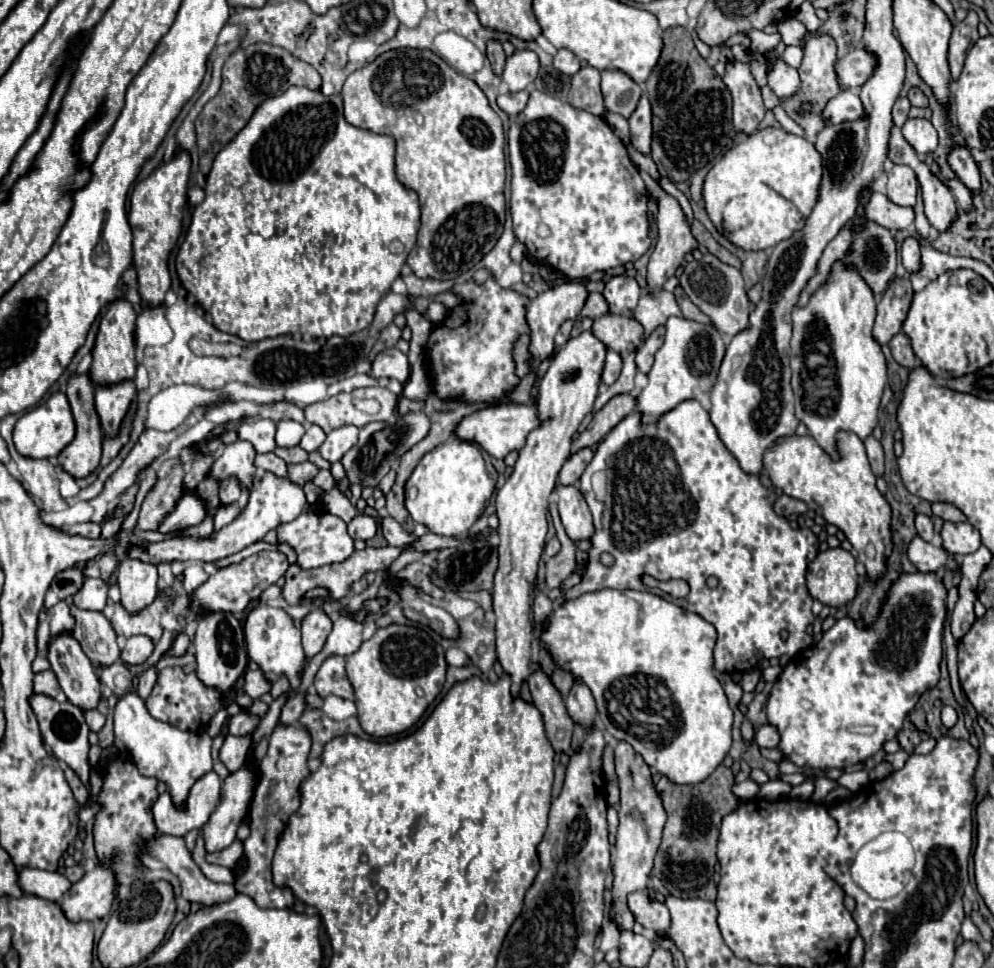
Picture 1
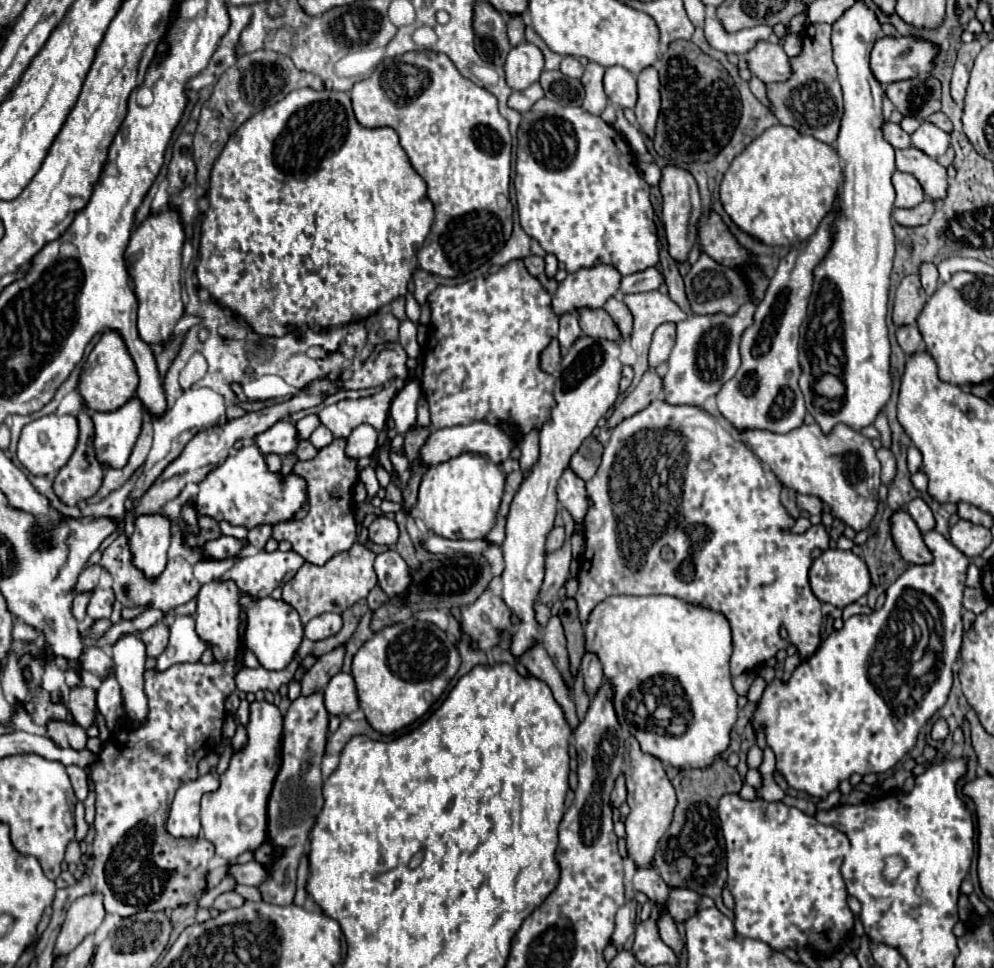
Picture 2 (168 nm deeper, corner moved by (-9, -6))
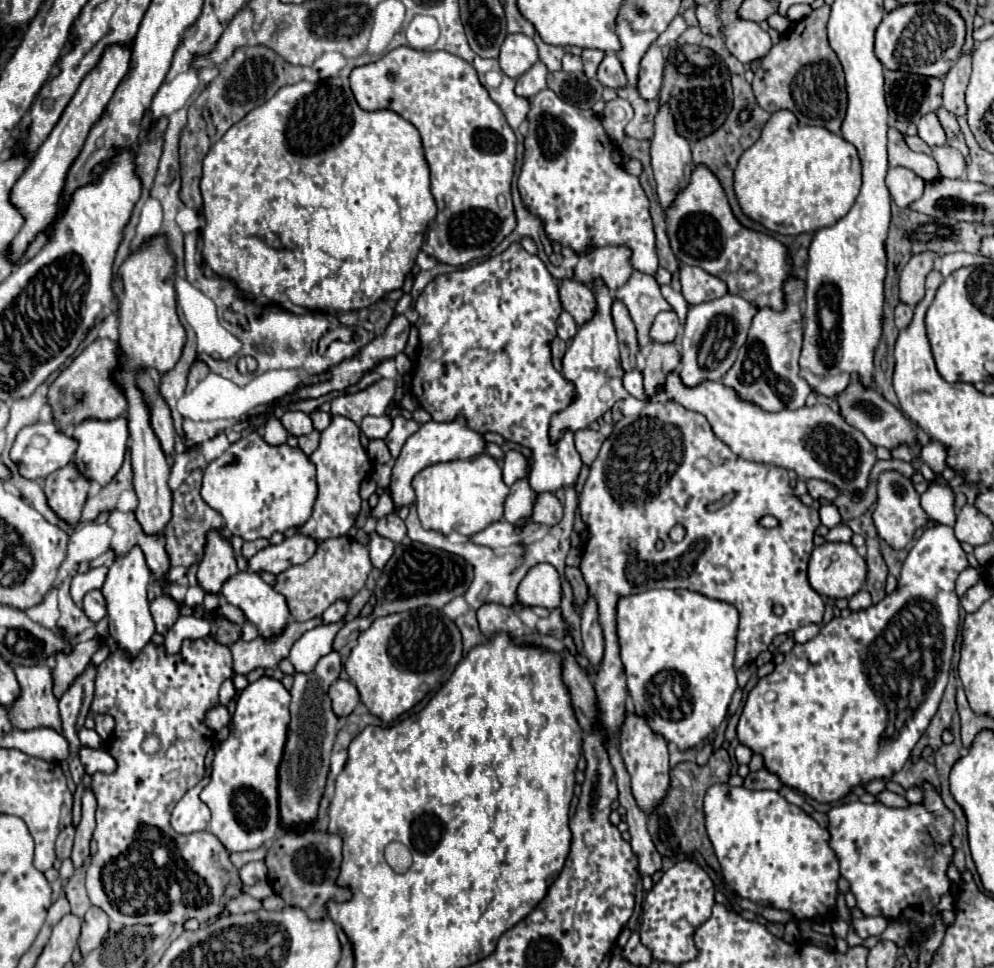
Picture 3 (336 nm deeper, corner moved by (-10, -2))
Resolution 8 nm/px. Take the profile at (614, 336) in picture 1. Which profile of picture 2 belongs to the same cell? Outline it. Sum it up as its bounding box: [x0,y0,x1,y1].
[579,308,621,342]

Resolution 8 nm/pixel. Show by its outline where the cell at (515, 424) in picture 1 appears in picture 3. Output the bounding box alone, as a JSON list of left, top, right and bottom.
[390,418,486,508]

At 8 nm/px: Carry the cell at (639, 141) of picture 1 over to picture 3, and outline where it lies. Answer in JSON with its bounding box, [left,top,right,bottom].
[638,44,664,98]

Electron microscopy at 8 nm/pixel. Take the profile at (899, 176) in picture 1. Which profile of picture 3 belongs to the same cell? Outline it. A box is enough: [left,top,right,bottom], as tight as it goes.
[886,166,924,208]

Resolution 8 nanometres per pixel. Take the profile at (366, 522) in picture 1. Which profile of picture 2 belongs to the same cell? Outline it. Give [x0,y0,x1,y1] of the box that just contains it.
[369,516,399,546]

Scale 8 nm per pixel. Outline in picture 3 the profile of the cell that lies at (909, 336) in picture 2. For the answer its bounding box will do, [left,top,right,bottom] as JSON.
[894,302,912,328]

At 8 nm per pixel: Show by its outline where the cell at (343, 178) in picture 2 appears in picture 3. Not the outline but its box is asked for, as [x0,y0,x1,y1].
[200,78,436,312]

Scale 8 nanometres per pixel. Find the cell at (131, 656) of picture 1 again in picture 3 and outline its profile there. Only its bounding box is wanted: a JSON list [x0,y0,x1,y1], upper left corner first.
[150,594,180,634]

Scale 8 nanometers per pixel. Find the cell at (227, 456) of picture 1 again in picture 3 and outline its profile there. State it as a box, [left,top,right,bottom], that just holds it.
[202,432,318,540]

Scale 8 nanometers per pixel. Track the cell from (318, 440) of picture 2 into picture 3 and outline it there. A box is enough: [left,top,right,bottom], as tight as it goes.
[310,410,330,430]

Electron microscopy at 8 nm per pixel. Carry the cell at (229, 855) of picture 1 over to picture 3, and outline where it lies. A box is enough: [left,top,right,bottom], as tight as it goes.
[240,862,268,886]

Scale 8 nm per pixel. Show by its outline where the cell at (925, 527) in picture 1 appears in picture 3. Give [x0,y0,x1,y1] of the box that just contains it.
[736,524,968,804]

